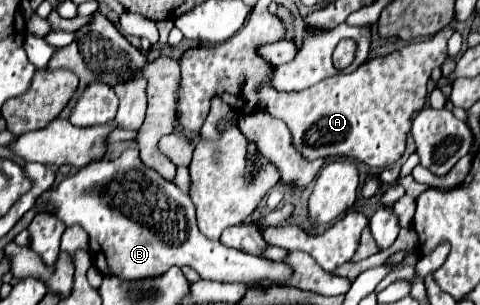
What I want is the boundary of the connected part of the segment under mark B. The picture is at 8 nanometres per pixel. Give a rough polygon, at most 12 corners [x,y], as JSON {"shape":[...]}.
{"shape":[[133,141],[37,199],[79,223],[101,275],[285,281],[207,239]]}

